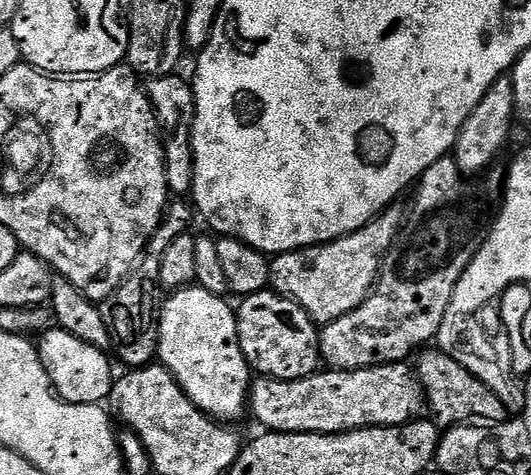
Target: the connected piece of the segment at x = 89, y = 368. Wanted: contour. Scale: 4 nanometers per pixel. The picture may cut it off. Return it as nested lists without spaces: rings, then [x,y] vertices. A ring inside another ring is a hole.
[[[54,326],[40,337],[39,355],[53,384],[53,391],[66,404],[104,405],[112,397],[115,371],[109,365],[110,357],[102,349],[87,346],[87,342],[79,342],[75,334],[67,334],[62,328]]]

